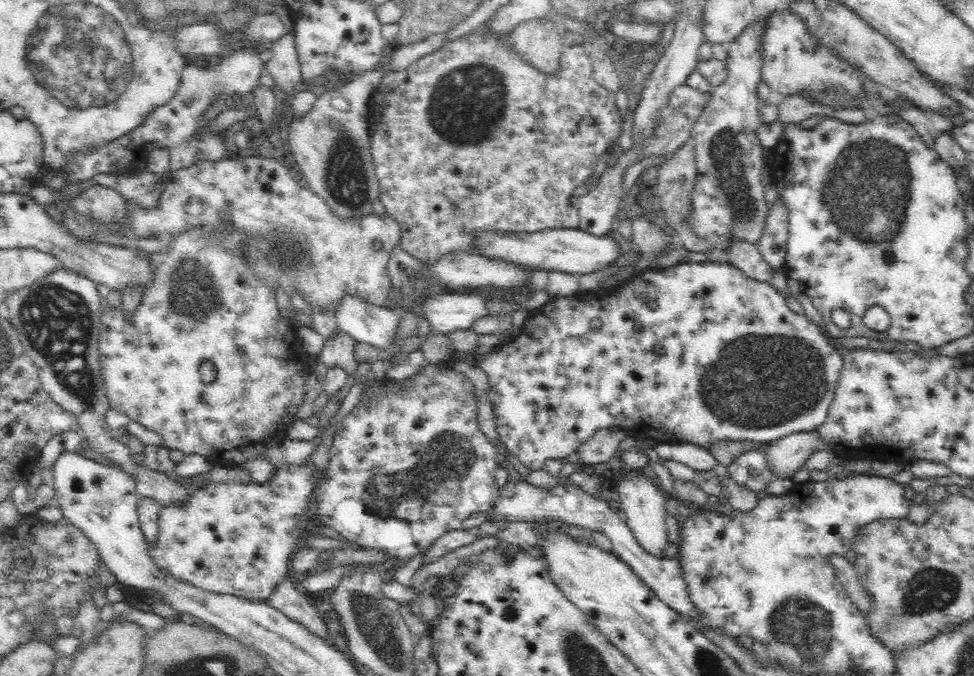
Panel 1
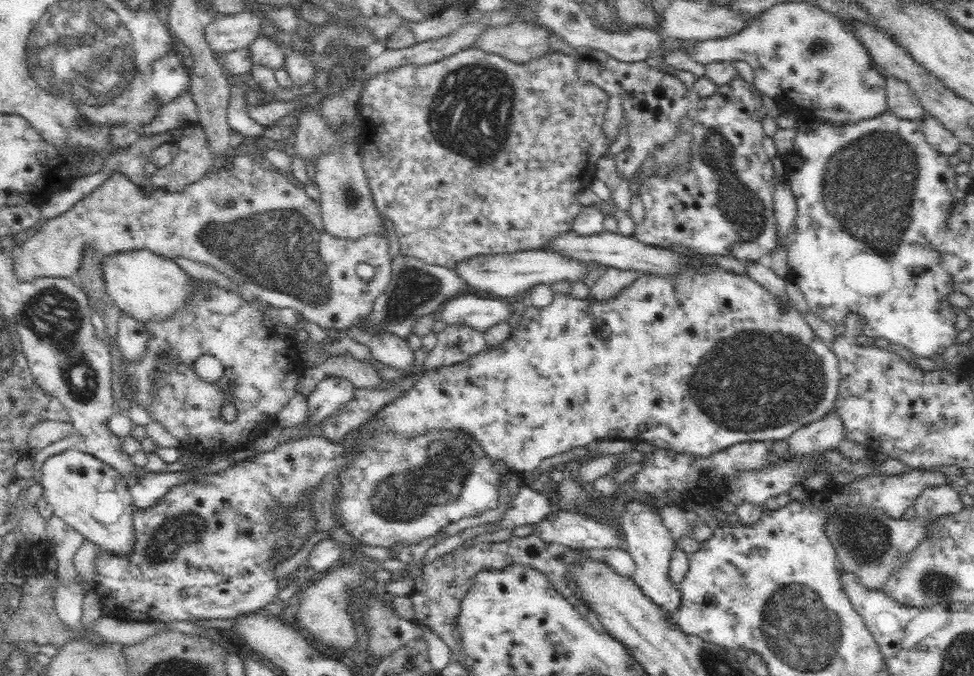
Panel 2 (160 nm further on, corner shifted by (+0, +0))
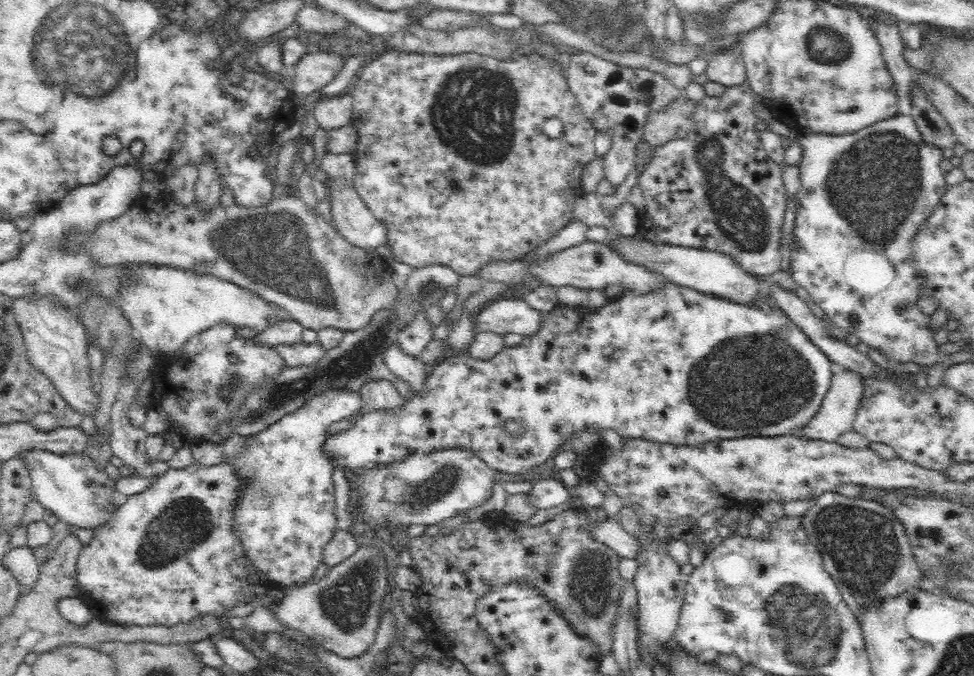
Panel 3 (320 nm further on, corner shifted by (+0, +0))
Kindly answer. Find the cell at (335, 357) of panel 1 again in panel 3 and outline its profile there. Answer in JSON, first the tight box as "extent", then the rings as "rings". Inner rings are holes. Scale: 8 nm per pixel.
{"extent":[359,379,406,410],"rings":[[[384,379],[364,380],[359,391],[363,395],[364,409],[367,410],[396,408],[406,402],[398,388]]]}

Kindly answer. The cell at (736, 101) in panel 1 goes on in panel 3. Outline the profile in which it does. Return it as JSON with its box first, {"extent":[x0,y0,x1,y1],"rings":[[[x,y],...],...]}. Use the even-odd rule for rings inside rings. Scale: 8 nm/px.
{"extent":[637,81,786,275],"rings":[[[745,81],[740,85],[731,85],[725,88],[722,95],[716,97],[704,97],[694,104],[693,117],[695,125],[688,133],[685,140],[672,141],[658,148],[654,153],[654,157],[650,163],[645,166],[645,170],[639,176],[637,184],[643,192],[645,205],[641,212],[640,226],[642,227],[642,235],[644,240],[650,240],[658,243],[666,243],[674,246],[683,246],[706,250],[710,252],[719,252],[726,254],[733,261],[736,261],[740,268],[747,273],[753,275],[768,275],[774,273],[785,266],[785,258],[780,246],[781,227],[784,219],[784,211],[786,210],[786,199],[784,199],[784,189],[782,189],[782,167],[770,160],[768,154],[763,150],[760,132],[756,128],[756,104],[753,98],[754,93],[751,87]]]}

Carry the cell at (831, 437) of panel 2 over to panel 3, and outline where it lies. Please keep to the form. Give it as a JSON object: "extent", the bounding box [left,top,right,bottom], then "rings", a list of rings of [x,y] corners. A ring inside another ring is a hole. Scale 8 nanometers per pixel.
{"extent":[801,371,862,443],"rings":[[[851,371],[834,373],[830,390],[823,400],[821,409],[802,427],[801,436],[810,441],[836,443],[839,436],[851,430],[860,398],[862,398],[862,383],[858,381],[858,373]]]}

